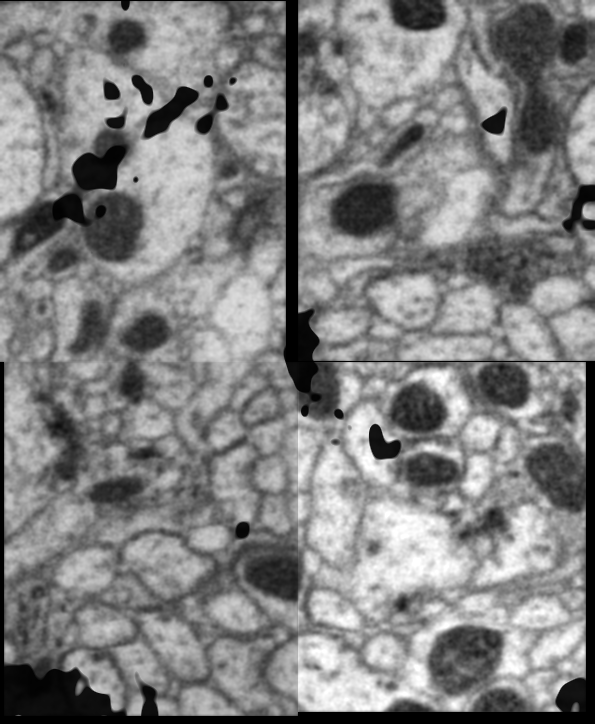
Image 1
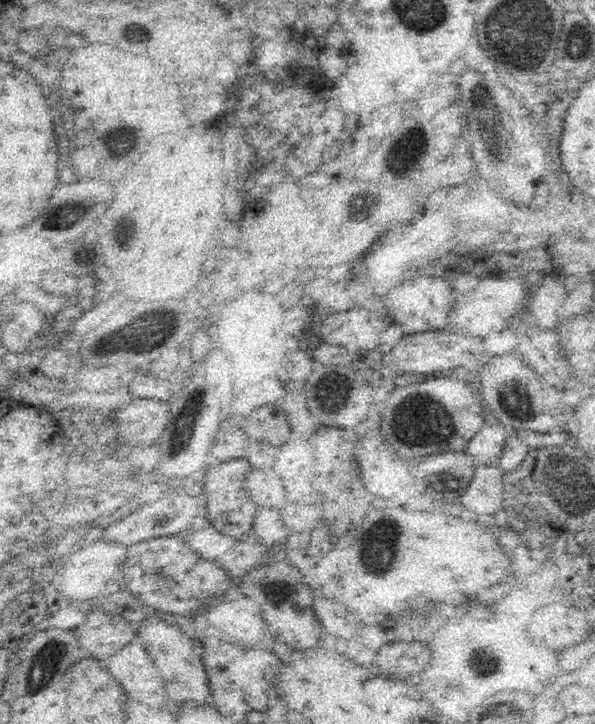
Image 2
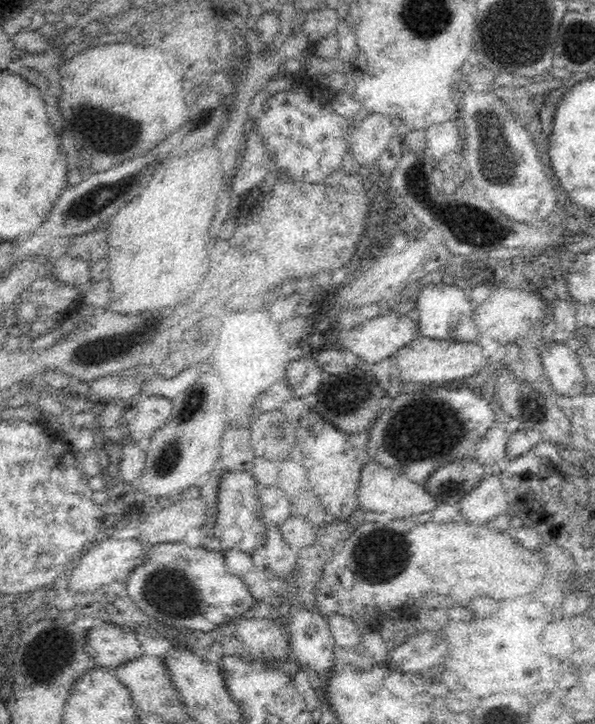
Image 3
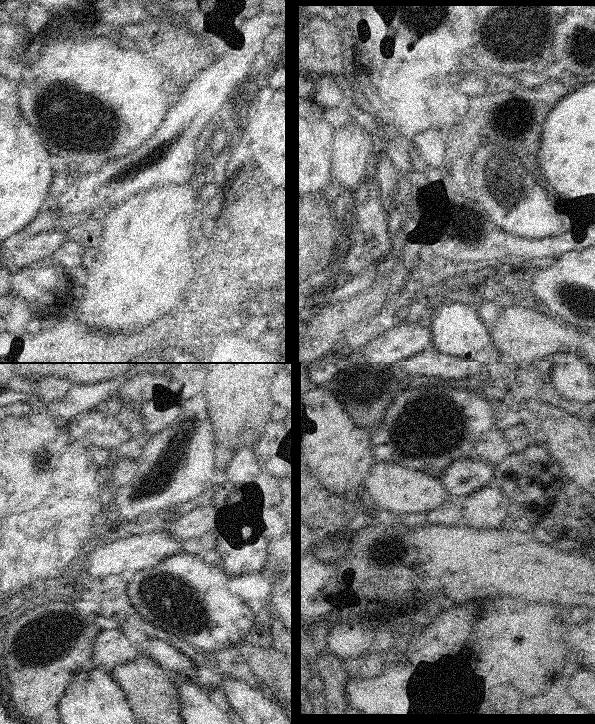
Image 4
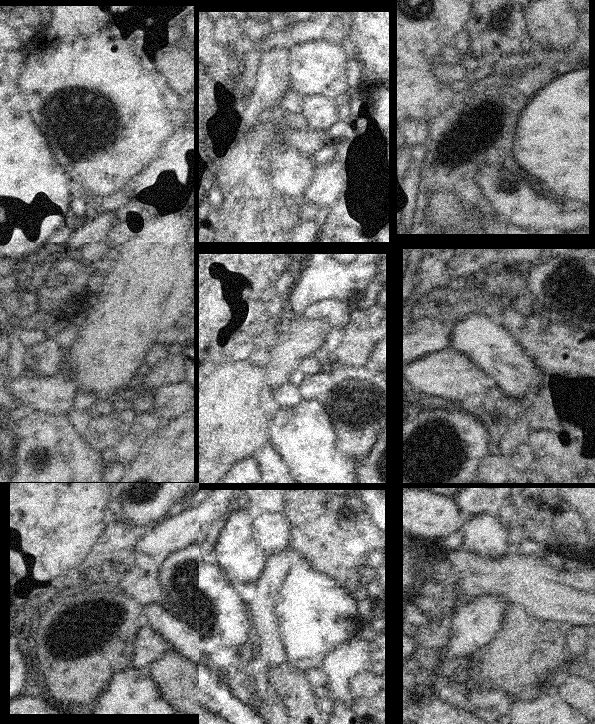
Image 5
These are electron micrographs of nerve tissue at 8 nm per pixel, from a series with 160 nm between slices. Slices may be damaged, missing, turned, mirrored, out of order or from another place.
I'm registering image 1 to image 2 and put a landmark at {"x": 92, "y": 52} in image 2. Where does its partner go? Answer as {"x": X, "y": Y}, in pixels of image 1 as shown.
{"x": 80, "y": 52}

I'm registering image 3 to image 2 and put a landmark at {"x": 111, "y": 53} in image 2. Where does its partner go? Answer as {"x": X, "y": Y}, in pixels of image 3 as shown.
{"x": 117, "y": 49}

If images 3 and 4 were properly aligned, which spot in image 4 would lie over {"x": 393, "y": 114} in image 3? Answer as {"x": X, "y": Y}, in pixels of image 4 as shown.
{"x": 386, "y": 112}

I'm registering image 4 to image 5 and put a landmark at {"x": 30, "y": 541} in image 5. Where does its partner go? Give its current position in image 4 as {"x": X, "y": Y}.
{"x": 8, "y": 549}

